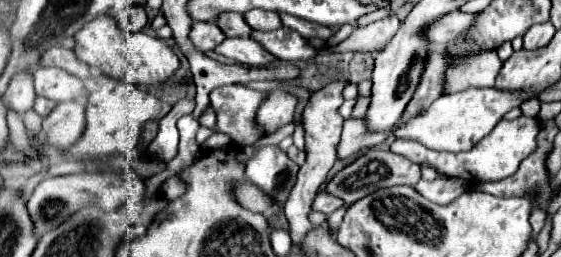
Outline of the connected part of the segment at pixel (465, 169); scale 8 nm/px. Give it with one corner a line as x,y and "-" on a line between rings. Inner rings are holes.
519,117
515,121
503,119
487,137
483,137
471,151
465,151
465,153
429,151
425,145
417,141
407,141
407,139
401,139
401,141
395,139
395,143
391,145
391,151
405,155
407,159
419,165
431,163
444,176
451,175
465,181
499,181
513,175
519,163
535,149
535,137
539,133
539,127
541,127
539,119
533,119
533,117
-
481,157
489,157
489,159
481,159

